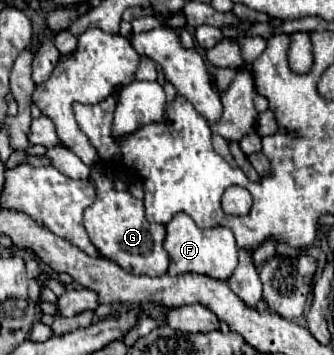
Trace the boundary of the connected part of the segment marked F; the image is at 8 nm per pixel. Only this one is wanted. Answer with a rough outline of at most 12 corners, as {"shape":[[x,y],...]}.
{"shape":[[179,212],[165,228],[167,274],[227,280],[235,236]]}

